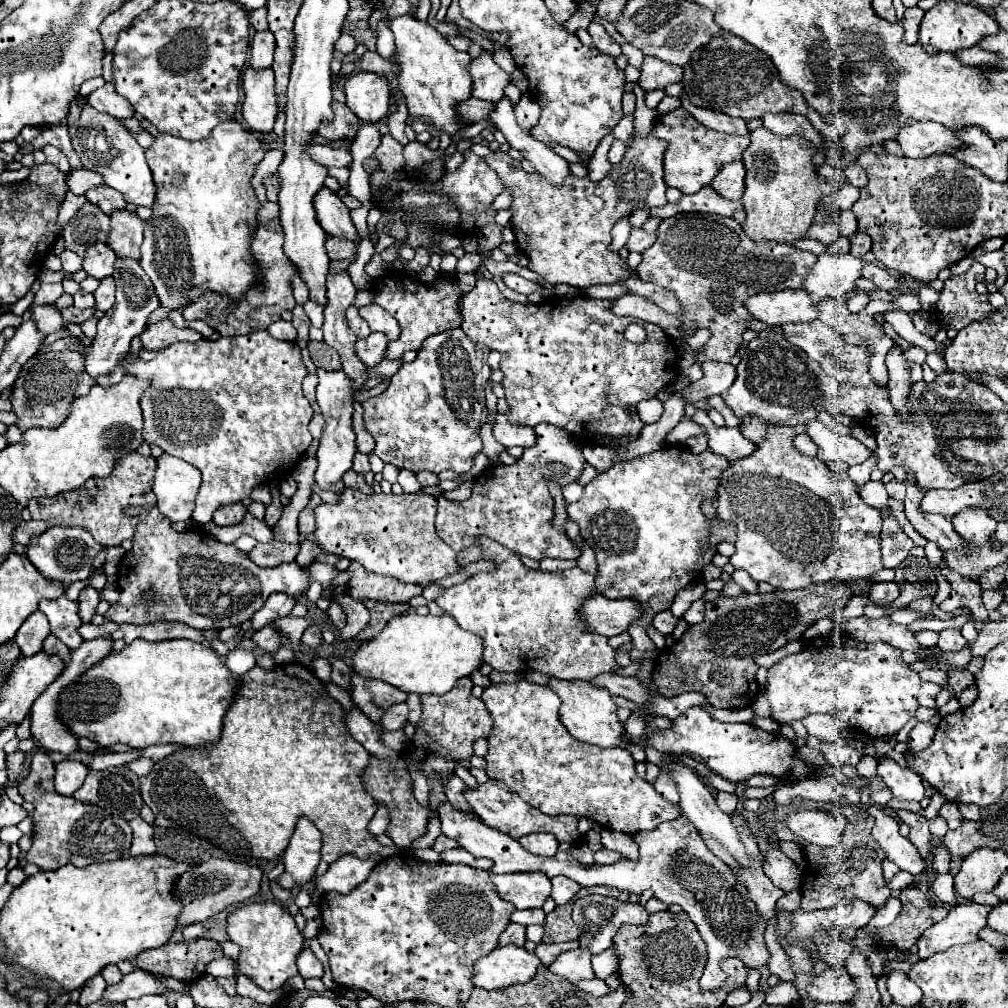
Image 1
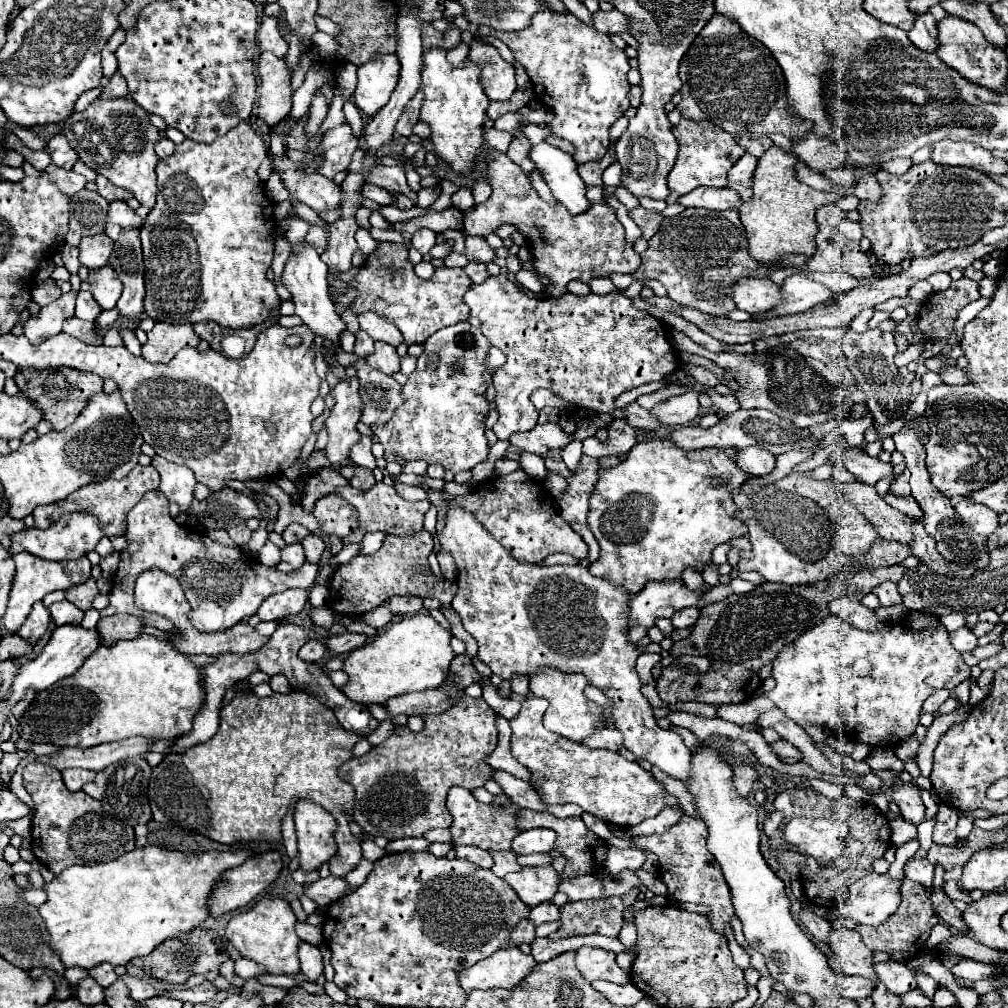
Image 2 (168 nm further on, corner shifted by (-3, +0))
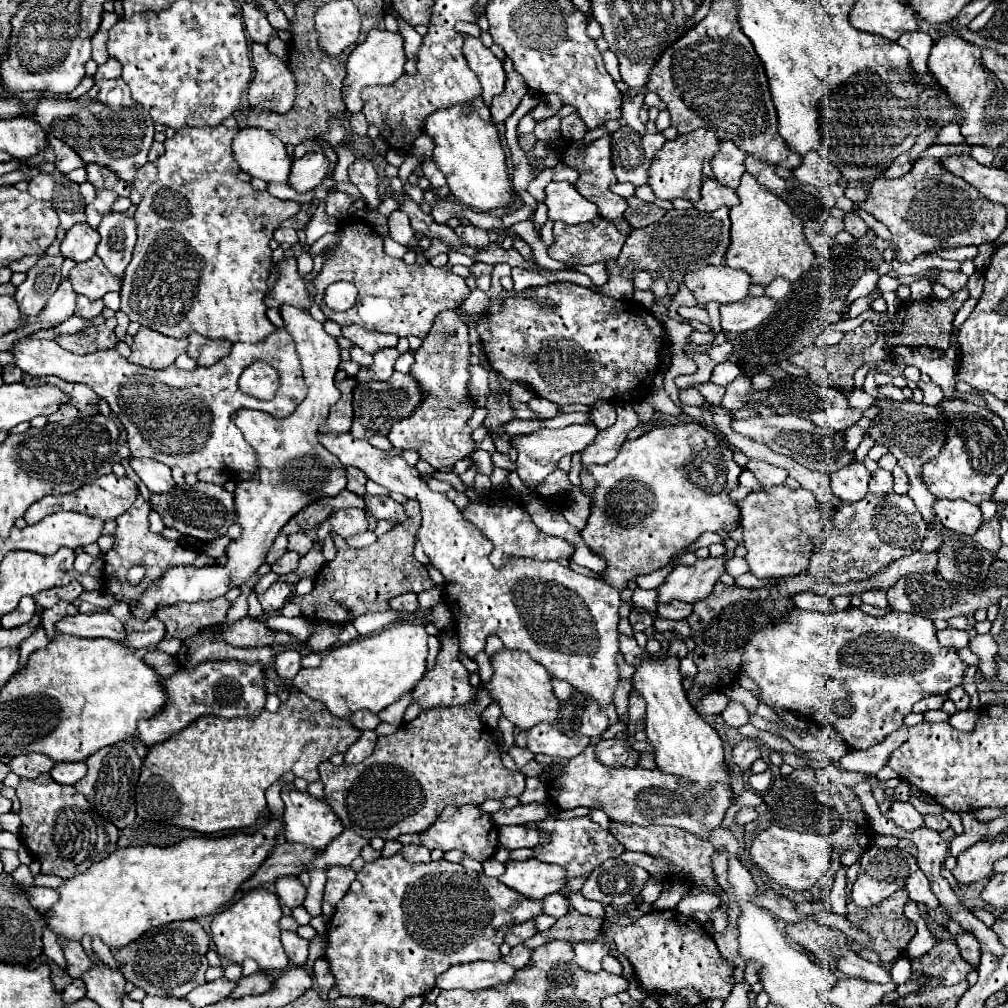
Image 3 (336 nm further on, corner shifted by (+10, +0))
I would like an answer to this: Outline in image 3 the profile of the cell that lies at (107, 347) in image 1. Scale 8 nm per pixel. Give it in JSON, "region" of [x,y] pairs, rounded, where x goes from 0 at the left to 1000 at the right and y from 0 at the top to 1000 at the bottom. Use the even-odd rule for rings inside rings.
{"region":[[[111,210],[99,220],[97,230],[101,238],[95,252],[115,276],[121,276],[135,242],[135,220],[123,212]]]}

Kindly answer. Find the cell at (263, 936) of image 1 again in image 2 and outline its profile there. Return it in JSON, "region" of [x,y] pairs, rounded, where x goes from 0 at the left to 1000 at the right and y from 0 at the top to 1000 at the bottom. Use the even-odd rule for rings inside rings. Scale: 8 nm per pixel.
{"region":[[[261,889],[249,901],[233,907],[223,923],[225,933],[231,940],[239,946],[239,950],[253,952],[265,958],[267,966],[295,966],[297,964],[297,950],[295,950],[295,937],[297,929],[293,927],[293,907],[283,891],[277,889]]]}

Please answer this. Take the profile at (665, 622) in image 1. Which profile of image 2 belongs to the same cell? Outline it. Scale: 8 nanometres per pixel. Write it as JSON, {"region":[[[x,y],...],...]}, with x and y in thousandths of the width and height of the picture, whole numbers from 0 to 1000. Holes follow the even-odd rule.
{"region":[[[678,603],[668,609],[666,617],[670,623],[682,623],[691,617],[691,611],[693,611],[693,603]]]}

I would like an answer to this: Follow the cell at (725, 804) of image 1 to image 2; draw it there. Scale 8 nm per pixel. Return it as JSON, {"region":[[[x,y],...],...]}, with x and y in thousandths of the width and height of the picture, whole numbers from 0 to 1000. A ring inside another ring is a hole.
{"region":[[[733,758],[733,760],[729,762],[729,772],[727,772],[731,788],[741,790],[741,788],[745,786],[747,776],[749,776],[751,772],[753,772],[753,766],[747,762],[747,758]]]}

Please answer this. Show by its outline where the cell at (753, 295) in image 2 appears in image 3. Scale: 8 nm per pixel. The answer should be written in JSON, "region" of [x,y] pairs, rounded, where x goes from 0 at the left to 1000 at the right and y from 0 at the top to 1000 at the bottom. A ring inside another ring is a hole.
{"region":[[[720,262],[702,264],[681,274],[681,284],[690,294],[692,302],[728,302],[742,294],[746,278],[738,268],[728,268]]]}

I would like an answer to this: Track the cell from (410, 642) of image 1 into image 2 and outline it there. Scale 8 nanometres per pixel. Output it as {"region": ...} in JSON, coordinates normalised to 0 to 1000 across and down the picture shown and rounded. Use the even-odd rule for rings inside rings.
{"region":[[[426,609],[402,611],[342,653],[340,667],[344,667],[346,677],[338,687],[350,696],[380,700],[390,690],[434,683],[441,675],[443,661],[451,653],[445,635],[447,629]]]}

